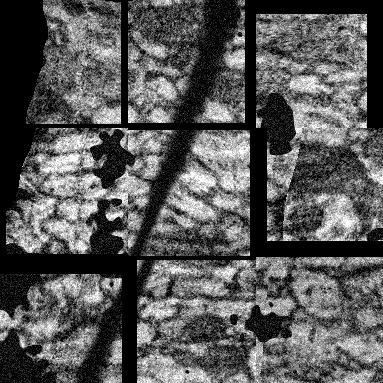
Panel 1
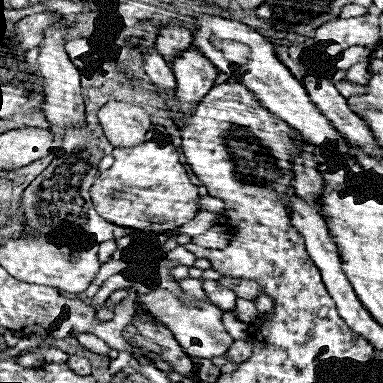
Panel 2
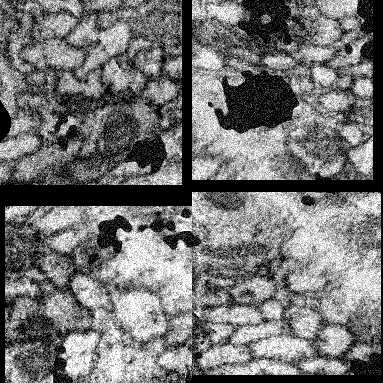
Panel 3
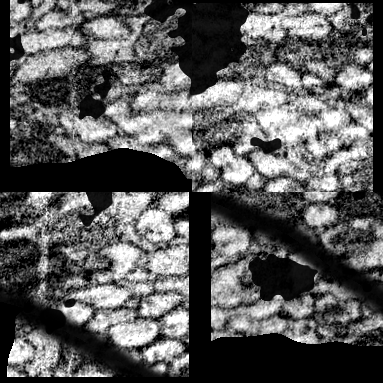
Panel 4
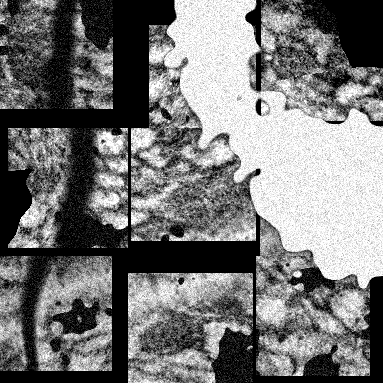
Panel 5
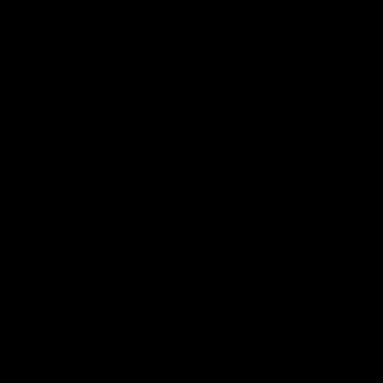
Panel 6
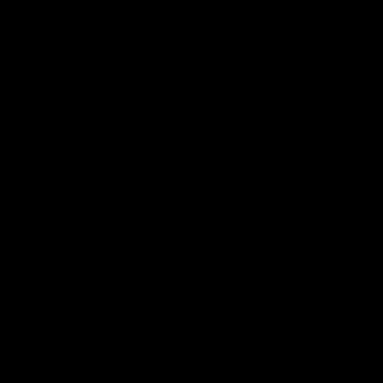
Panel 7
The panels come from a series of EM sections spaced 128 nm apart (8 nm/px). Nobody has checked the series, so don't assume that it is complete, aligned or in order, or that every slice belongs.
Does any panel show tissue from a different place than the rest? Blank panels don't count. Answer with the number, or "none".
2

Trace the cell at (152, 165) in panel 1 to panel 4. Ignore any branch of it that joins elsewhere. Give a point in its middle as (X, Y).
(155, 306)

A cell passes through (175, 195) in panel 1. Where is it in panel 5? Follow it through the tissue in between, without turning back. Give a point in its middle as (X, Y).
(212, 153)

